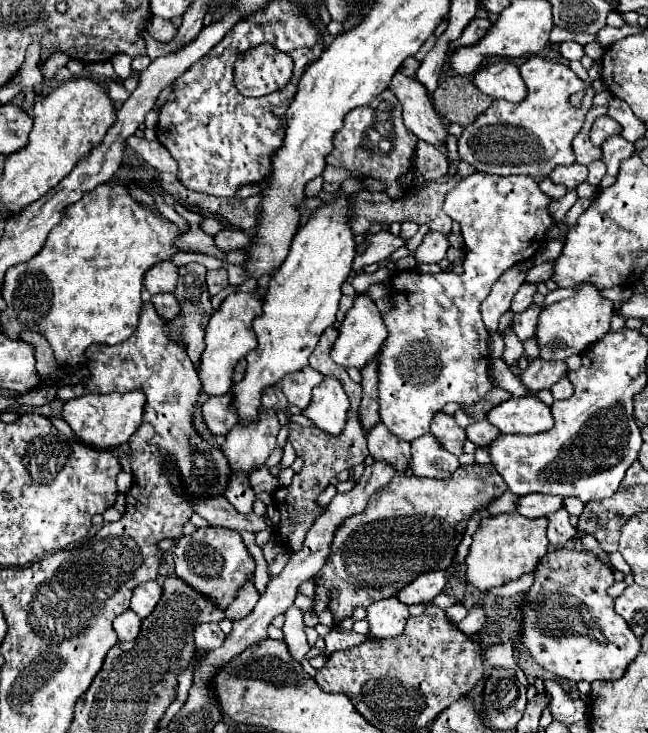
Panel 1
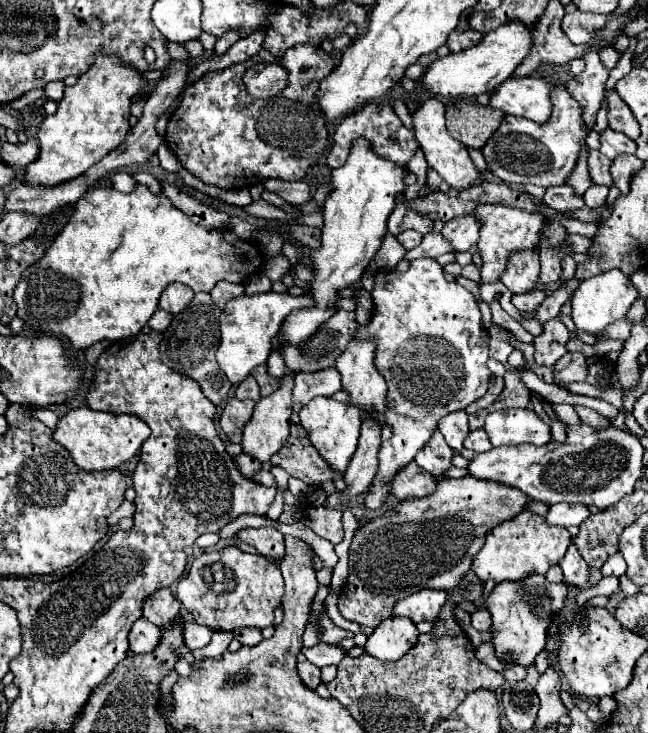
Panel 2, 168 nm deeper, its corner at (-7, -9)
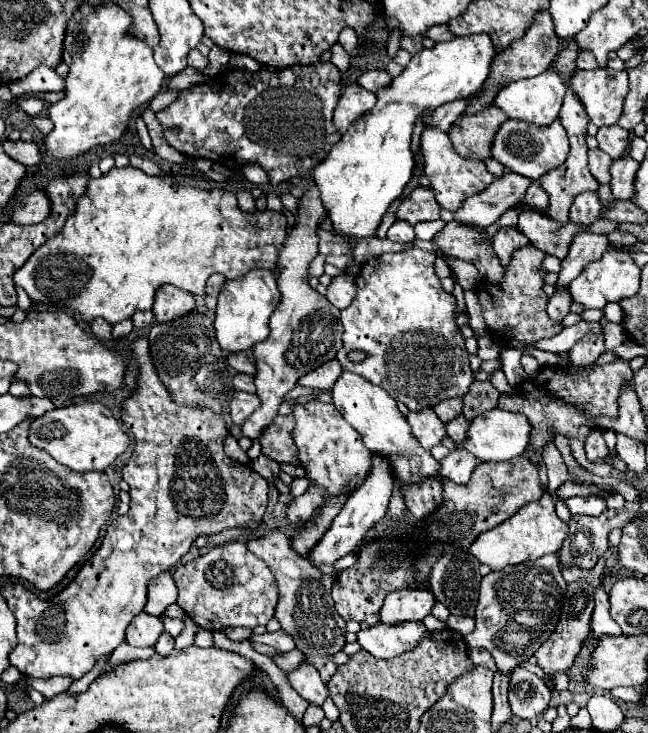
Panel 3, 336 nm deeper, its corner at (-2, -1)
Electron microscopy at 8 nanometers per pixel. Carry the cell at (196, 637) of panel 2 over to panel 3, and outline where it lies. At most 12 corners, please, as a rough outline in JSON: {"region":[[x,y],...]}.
{"region":[[161,616],[161,622],[165,630],[177,638],[183,620]]}

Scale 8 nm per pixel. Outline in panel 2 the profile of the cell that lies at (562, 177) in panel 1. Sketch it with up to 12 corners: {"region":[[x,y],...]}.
{"region":[[572,186],[546,188],[544,204],[554,210],[580,210],[584,198]]}

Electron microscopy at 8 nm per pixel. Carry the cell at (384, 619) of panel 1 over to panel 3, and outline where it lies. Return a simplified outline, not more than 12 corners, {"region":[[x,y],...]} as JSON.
{"region":[[423,622],[361,630],[357,638],[371,656],[389,660],[415,648]]}

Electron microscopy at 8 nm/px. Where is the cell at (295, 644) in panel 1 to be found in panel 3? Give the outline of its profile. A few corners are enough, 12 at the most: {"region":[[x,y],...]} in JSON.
{"region":[[309,664],[289,672],[289,682],[309,704],[323,706],[329,690]]}

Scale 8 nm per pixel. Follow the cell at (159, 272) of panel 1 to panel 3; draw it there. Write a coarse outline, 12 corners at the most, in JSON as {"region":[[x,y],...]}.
{"region":[[171,284],[157,290],[159,324],[193,312],[193,294]]}

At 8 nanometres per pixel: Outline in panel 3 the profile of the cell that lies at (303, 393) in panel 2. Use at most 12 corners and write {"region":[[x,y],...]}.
{"region":[[339,360],[325,362],[299,378],[301,386],[331,390],[343,368]]}

